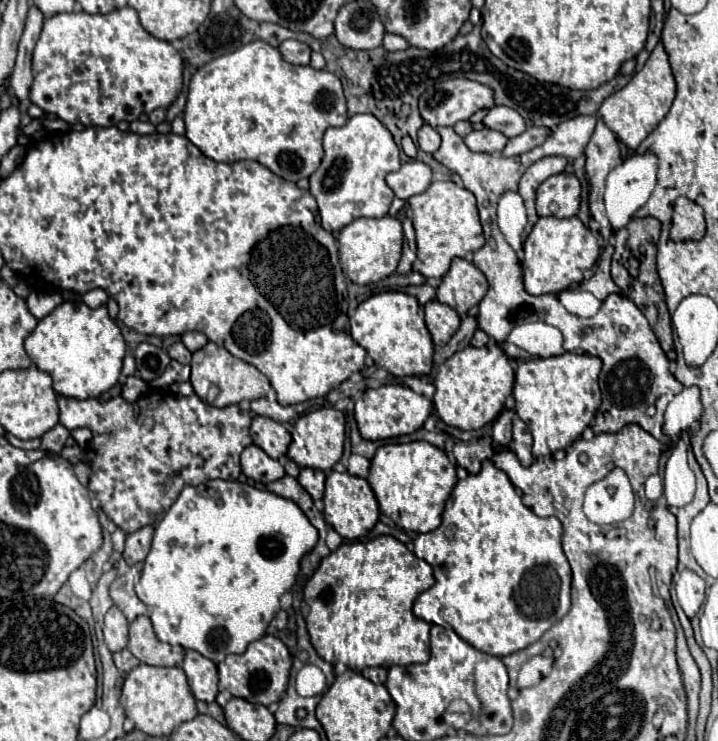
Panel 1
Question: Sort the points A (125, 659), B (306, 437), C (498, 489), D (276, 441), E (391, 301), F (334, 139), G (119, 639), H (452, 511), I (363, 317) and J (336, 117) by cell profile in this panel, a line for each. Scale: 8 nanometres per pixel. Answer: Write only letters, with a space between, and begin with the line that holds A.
A
B
C H
D
E I
F
G
J

